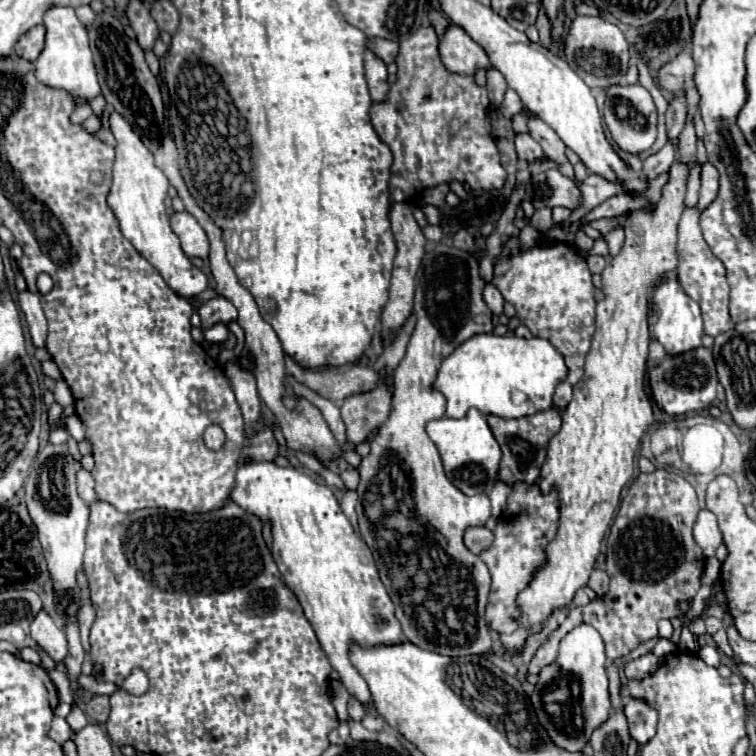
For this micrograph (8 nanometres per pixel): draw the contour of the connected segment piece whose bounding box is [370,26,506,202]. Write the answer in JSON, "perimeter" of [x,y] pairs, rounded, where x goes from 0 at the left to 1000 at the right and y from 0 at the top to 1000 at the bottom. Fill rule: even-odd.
{"perimeter":[[[571,34],[550,40],[540,53],[529,56],[529,71],[524,77],[526,106],[519,111],[511,135],[495,135],[489,153],[500,180],[516,193],[521,204],[519,233],[516,233],[516,259],[519,267],[534,267],[537,262],[550,262],[561,249],[579,246],[585,241],[616,241],[627,251],[659,251],[667,246],[669,228],[661,217],[661,204],[656,188],[648,180],[646,159],[646,122],[630,114],[627,101],[603,101],[587,90],[579,77],[579,48]]]}

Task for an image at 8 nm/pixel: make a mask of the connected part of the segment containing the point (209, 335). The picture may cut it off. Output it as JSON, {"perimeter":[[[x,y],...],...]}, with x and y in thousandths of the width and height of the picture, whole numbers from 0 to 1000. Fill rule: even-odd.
{"perimeter":[[[286,429],[286,431],[280,431],[278,437],[270,439],[270,447],[278,450],[278,452],[296,452],[296,450],[302,450],[302,437],[296,431]]]}

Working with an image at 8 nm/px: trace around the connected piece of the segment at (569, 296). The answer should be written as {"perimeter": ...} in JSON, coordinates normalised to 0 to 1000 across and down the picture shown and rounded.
{"perimeter":[[[675,315],[653,352],[651,376],[664,386],[667,397],[683,407],[683,418],[706,444],[725,447],[746,468],[754,495],[738,508],[733,521],[733,537],[746,540],[757,526],[757,513],[772,497],[772,474],[786,442],[788,397],[783,362],[775,344],[754,323],[706,325],[698,333],[685,333],[685,328],[685,317]]]}

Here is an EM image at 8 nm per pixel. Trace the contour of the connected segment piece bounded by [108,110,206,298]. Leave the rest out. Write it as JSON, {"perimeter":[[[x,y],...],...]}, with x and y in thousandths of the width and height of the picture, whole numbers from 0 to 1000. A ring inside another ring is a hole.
{"perimeter":[[[153,146],[146,148],[146,175],[153,183],[153,212],[151,212],[151,241],[143,259],[143,270],[148,272],[161,310],[175,320],[175,325],[212,360],[212,365],[222,373],[222,378],[238,389],[241,394],[254,394],[272,384],[272,365],[249,344],[241,333],[233,310],[225,302],[217,262],[222,257],[222,235],[204,217],[201,201],[190,193],[185,180],[175,172],[161,151]]]}

